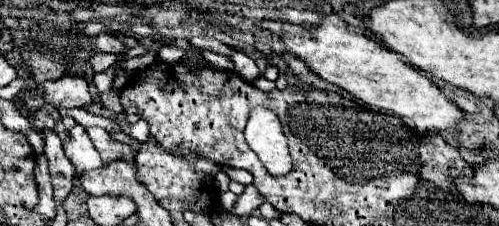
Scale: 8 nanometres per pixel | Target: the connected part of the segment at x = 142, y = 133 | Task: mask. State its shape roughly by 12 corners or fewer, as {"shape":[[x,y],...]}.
{"shape":[[139,119],[129,135],[144,143],[150,135],[148,123]]}

